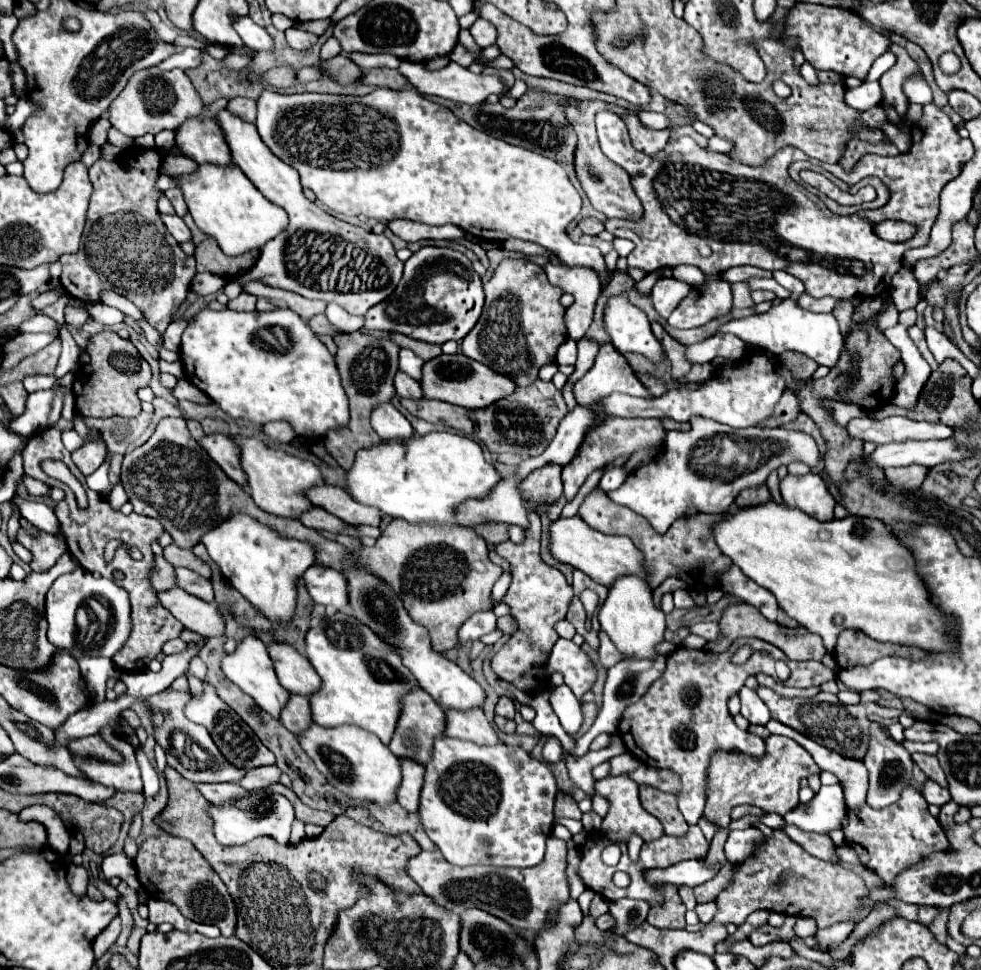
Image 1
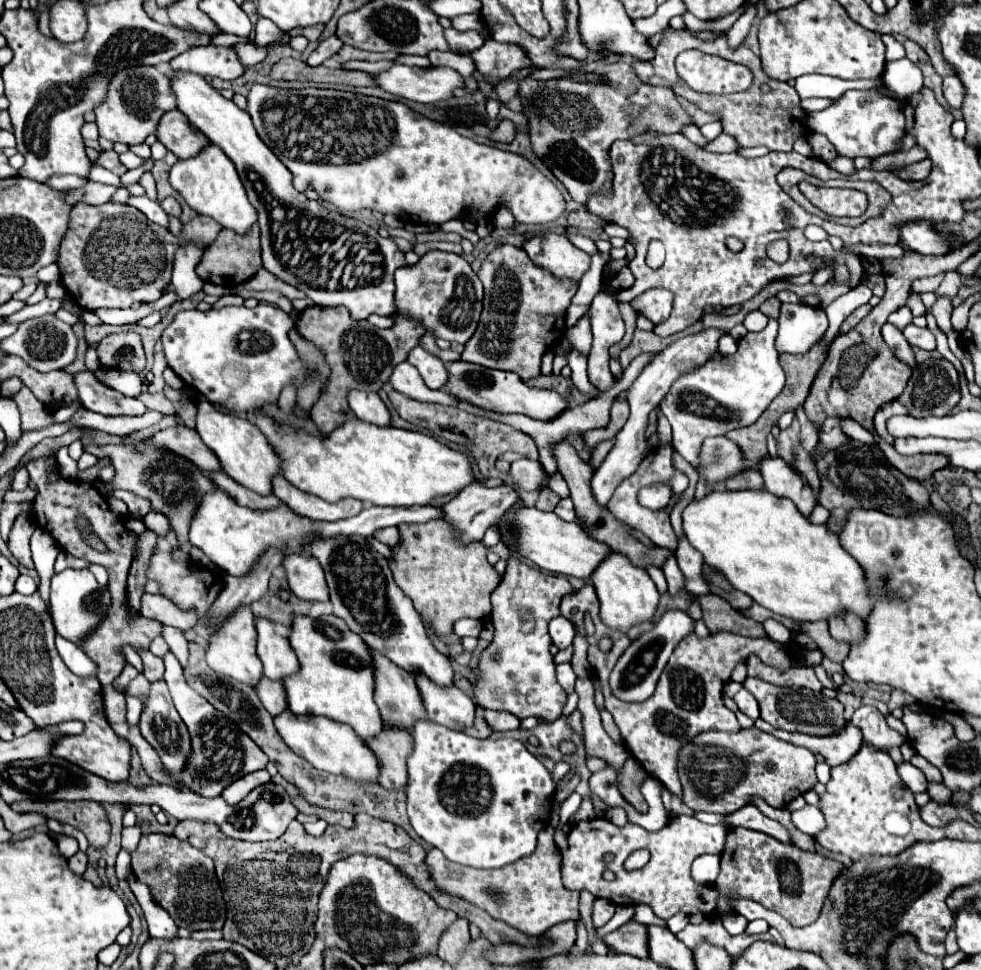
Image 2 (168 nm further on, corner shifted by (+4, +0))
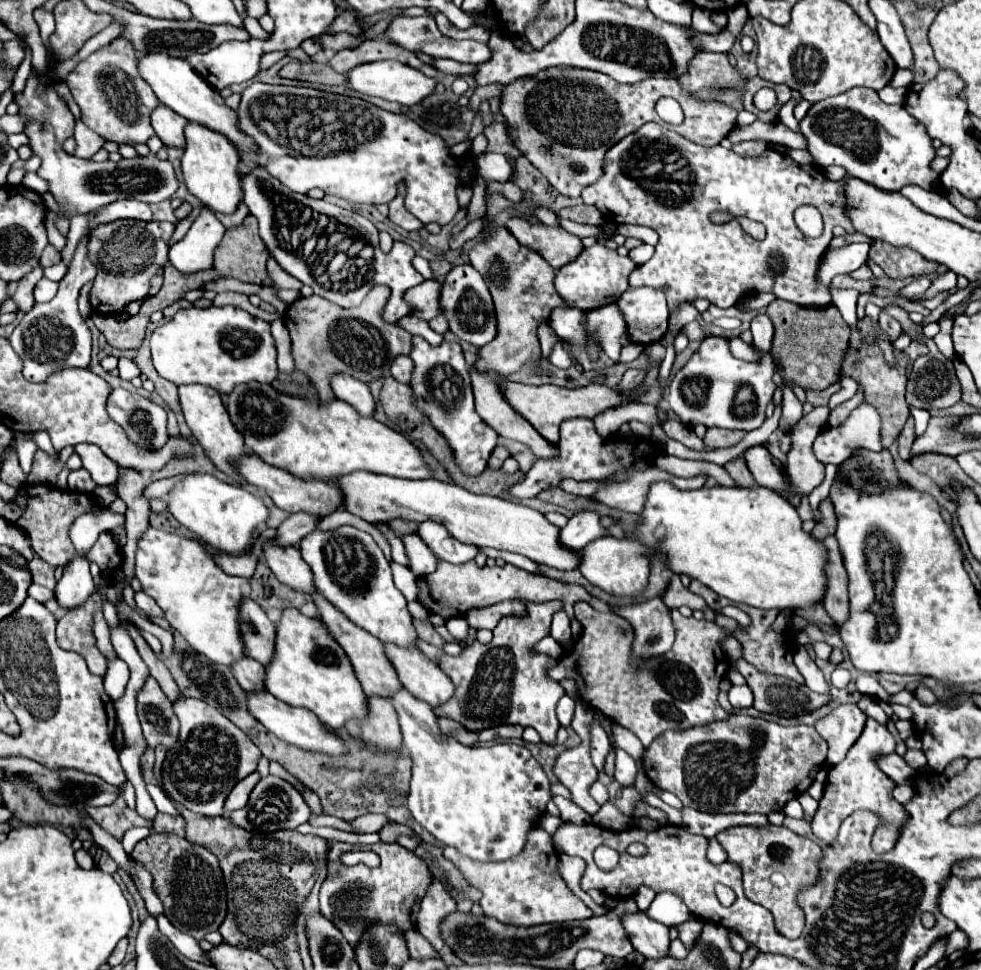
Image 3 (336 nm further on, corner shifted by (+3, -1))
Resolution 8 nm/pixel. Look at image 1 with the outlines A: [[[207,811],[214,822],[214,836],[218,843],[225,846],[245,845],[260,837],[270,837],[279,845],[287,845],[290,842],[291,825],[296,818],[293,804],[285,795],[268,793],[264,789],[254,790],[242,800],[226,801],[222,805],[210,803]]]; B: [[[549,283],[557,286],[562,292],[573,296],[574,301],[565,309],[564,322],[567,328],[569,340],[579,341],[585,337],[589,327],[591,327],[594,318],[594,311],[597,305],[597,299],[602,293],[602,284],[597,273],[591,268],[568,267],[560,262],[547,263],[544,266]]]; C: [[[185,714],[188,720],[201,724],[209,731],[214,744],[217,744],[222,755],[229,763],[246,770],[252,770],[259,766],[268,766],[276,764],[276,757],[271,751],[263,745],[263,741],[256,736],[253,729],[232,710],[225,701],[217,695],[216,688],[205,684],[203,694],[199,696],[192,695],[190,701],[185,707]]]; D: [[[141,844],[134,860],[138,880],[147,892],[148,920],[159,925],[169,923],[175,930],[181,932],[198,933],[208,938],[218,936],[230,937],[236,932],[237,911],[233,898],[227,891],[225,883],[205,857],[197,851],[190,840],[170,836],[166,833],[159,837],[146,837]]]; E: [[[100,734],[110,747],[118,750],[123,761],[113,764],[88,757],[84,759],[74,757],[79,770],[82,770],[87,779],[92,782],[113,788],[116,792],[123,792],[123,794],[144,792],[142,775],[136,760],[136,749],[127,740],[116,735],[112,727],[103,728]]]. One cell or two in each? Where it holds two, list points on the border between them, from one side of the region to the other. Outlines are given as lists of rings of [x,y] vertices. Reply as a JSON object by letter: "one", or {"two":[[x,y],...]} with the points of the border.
{"A":"one","B":"one","C":"one","D":{"two":[[149,898],[164,899],[171,902],[186,917],[202,923],[214,924],[222,934]]},"E":"one"}

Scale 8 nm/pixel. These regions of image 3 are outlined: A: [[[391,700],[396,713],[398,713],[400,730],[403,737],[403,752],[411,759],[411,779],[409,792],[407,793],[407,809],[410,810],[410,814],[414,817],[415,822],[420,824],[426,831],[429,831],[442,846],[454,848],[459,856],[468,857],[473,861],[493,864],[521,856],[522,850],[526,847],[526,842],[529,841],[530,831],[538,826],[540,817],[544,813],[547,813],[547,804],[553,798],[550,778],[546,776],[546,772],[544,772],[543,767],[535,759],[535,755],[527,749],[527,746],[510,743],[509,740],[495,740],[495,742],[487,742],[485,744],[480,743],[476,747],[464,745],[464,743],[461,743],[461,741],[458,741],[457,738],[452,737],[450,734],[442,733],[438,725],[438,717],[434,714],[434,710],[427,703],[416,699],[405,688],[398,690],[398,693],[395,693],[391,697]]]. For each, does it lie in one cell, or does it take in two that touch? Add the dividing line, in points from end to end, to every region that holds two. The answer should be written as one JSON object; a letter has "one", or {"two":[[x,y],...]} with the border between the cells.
{"A":"one"}

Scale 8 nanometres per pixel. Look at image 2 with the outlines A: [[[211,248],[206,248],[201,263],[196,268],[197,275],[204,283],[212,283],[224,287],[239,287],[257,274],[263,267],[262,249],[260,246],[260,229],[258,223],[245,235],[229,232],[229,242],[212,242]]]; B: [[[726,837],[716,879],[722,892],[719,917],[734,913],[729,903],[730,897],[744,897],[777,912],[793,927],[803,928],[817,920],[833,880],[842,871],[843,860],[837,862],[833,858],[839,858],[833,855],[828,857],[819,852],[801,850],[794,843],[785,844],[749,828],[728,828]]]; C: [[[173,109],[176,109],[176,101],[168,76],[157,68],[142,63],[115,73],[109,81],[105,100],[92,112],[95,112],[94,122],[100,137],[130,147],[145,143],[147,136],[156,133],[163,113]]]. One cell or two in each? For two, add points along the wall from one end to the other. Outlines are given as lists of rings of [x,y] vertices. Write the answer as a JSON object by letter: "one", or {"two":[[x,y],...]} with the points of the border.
{"A":"one","B":"one","C":"one"}

